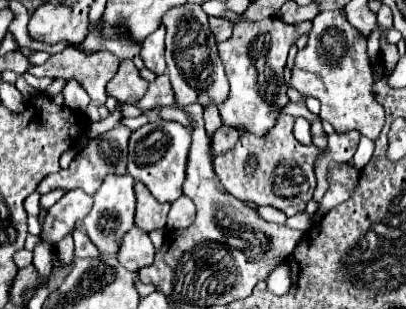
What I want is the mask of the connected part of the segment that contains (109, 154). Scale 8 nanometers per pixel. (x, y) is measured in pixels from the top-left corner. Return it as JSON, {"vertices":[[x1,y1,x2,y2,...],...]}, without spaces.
{"vertices":[[124,125,114,127,112,131,106,131,104,135,98,135,94,139,90,139,88,147,82,149,70,163,68,169,61,169,58,173,50,174,38,185,37,191,43,195,50,192,52,189,82,189,88,195,94,195,96,189,100,187,102,179,108,173,116,173,122,175,126,173,126,153,128,153,128,137,130,137,130,129]]}

